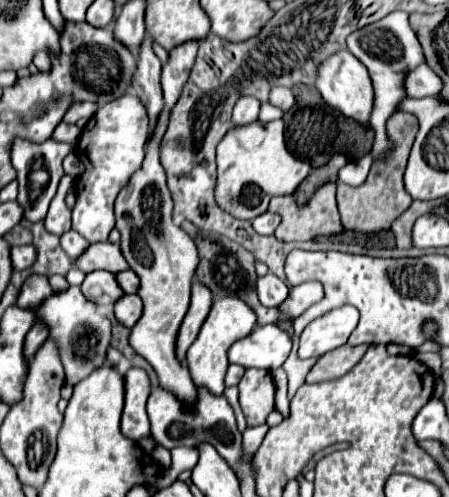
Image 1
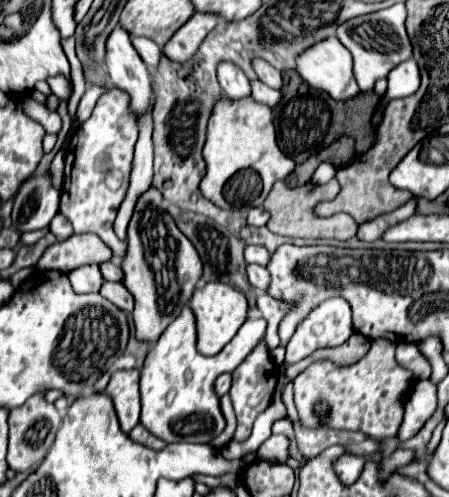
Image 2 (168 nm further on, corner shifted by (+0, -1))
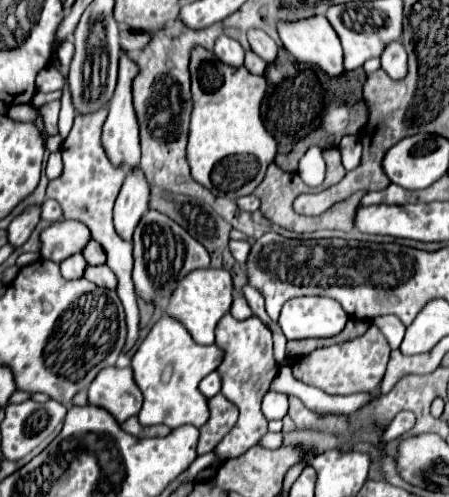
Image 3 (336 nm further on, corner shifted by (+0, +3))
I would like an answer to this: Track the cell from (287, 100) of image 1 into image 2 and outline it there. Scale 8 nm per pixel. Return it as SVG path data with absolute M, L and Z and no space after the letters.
M253 60L253 70L255 70L257 78L259 78L263 84L267 84L267 86L271 86L271 88L275 88L275 90L281 90L281 88L283 88L283 78L281 78L281 74L279 74L273 66L269 66L265 60Z

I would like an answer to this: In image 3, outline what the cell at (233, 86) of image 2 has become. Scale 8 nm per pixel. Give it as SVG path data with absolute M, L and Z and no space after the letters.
M219 36L219 40L215 40L215 56L225 64L241 66L245 50L237 40L233 40L229 36Z

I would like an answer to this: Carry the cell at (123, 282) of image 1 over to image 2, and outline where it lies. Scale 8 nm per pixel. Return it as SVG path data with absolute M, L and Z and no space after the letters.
M107 262L107 264L101 264L101 274L107 282L123 282L123 270L119 266L119 262Z

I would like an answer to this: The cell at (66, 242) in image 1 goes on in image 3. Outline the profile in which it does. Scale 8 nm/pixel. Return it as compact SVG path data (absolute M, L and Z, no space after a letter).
M45 200L41 204L41 218L47 220L47 222L61 220L61 208L59 208L59 204L55 204L55 200Z

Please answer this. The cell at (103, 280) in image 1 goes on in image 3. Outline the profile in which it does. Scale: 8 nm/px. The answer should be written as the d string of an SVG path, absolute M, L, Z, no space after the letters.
M75 254L75 256L69 256L67 260L63 260L59 264L61 268L61 274L67 278L67 280L73 280L73 278L83 278L83 272L87 268L87 262L81 254Z

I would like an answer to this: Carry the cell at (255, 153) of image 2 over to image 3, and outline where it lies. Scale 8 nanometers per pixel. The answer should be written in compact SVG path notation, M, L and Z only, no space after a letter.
M193 48L189 72L193 112L187 162L191 176L215 196L237 200L239 196L253 194L277 154L277 142L265 130L259 110L267 88L265 78L247 72L245 66L231 68L229 64L219 64L213 50L207 48Z

